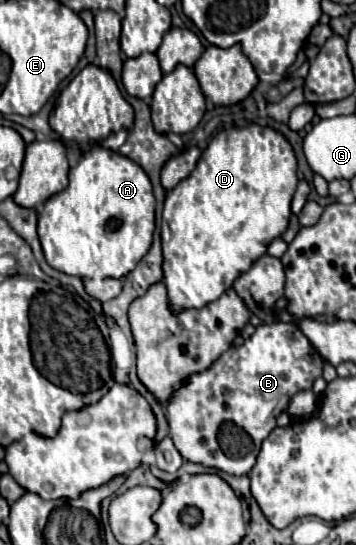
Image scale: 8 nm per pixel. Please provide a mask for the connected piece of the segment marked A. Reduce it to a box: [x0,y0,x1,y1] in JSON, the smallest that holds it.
[39,146,155,278]

